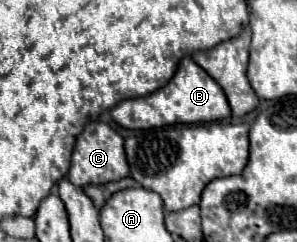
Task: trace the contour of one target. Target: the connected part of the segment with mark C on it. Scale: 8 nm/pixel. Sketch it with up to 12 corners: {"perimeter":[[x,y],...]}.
{"perimeter":[[90,121],[76,137],[68,179],[128,177],[122,135]]}

